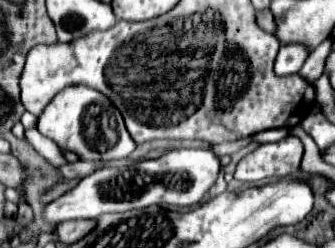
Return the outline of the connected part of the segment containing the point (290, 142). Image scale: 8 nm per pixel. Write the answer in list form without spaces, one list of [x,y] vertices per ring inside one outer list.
[[[287,136],[275,144],[261,144],[247,154],[235,170],[235,178],[241,182],[275,182],[299,172],[299,160],[303,158],[303,144],[295,136]]]

